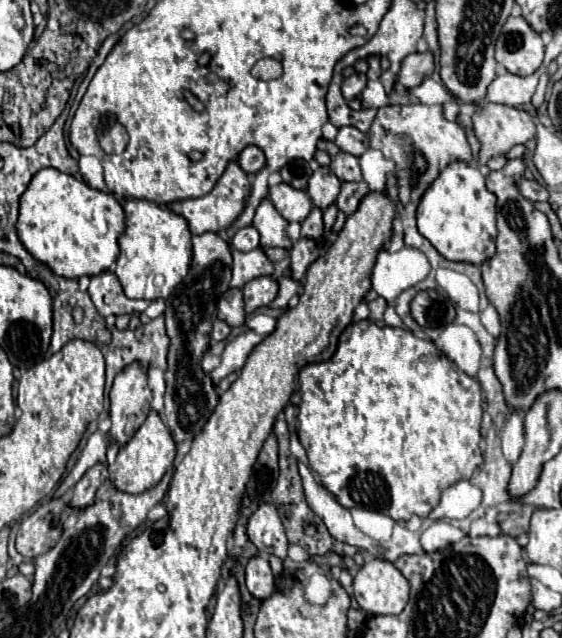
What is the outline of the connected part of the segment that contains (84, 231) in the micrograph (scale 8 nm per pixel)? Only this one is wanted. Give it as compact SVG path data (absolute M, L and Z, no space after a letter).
M41 169L39 173L33 175L31 183L27 185L27 191L21 195L19 221L17 221L19 239L37 261L45 263L53 273L61 277L79 279L83 275L93 277L107 271L119 257L119 237L123 229L125 229L125 215L115 197L111 193L91 189L87 183L77 181L69 173L61 173L57 169Z

